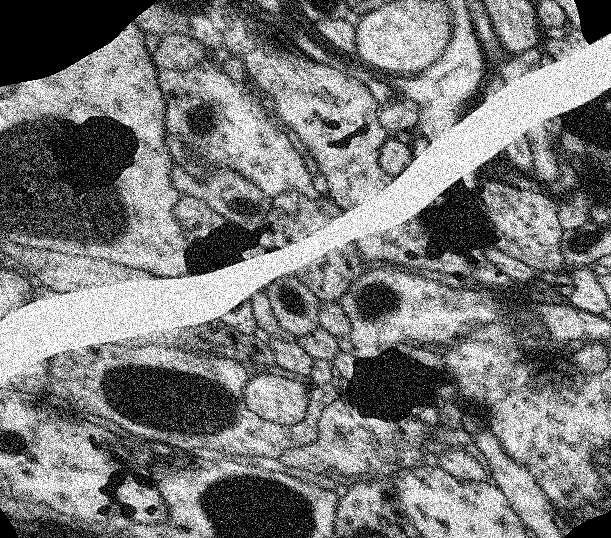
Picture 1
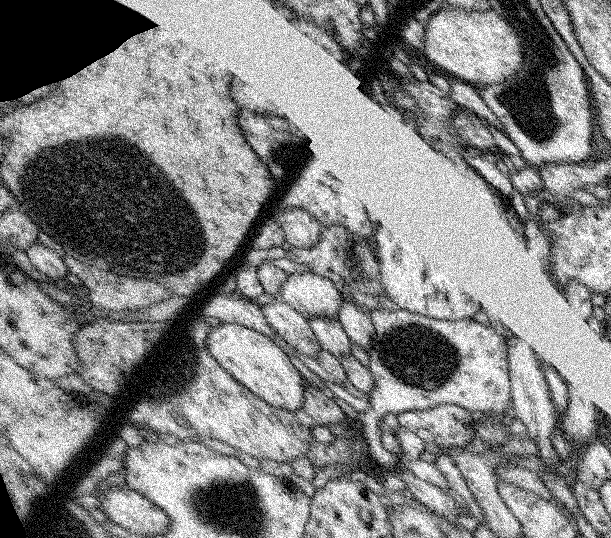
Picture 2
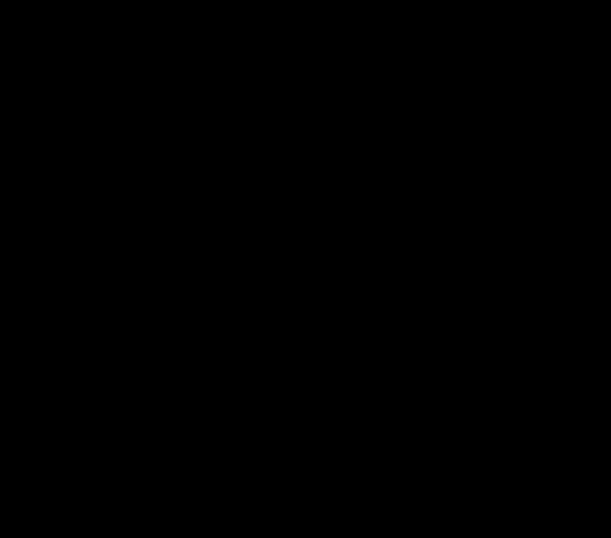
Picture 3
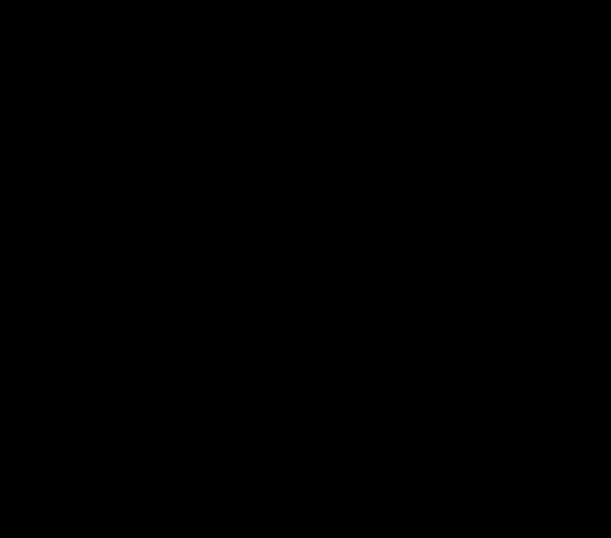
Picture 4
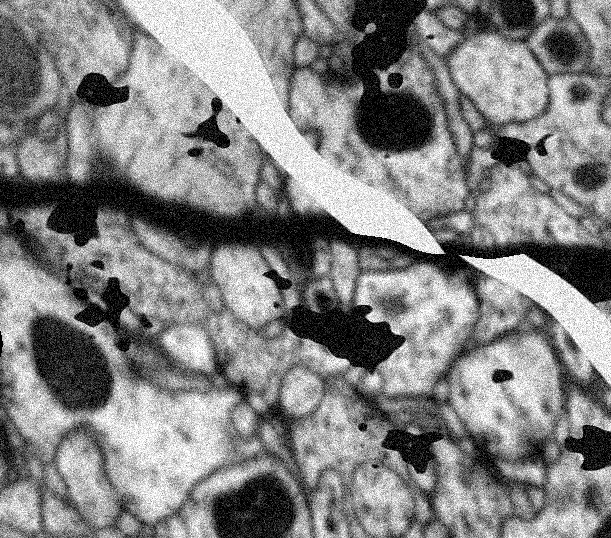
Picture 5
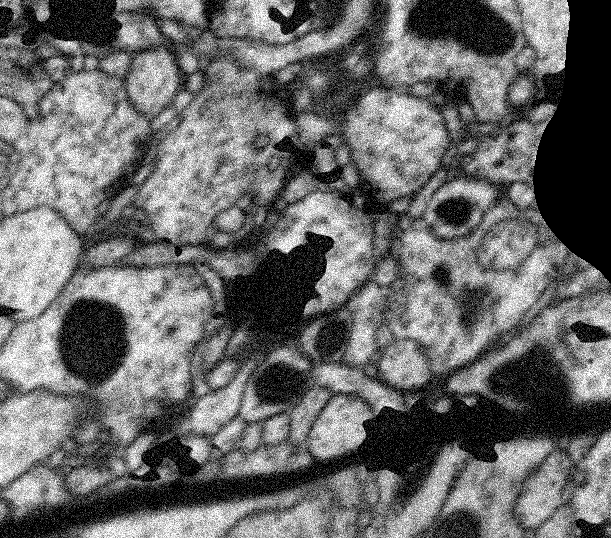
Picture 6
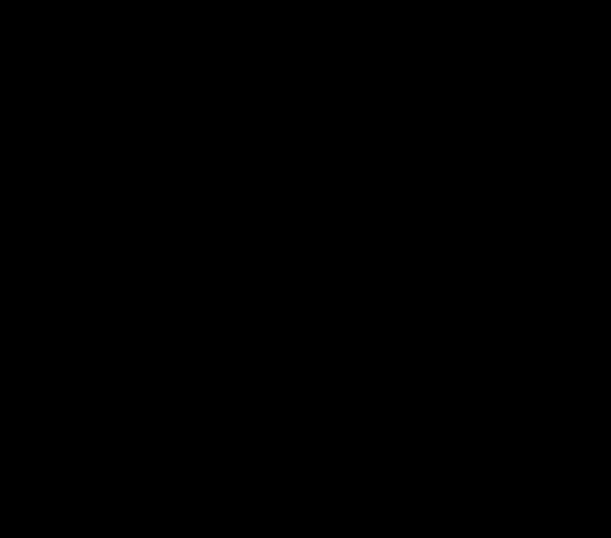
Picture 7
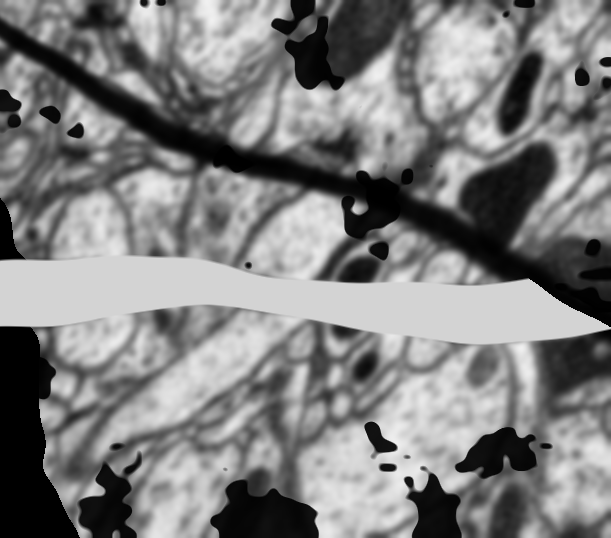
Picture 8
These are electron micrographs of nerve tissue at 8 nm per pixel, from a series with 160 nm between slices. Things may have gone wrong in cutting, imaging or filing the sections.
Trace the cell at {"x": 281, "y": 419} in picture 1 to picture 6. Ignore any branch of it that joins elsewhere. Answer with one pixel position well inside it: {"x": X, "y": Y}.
{"x": 341, "y": 428}

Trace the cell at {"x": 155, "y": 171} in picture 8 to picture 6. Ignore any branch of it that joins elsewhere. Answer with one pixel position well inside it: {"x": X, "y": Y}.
{"x": 126, "y": 337}

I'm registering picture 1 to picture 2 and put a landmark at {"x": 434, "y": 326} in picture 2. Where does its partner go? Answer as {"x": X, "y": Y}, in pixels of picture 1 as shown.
{"x": 392, "y": 276}

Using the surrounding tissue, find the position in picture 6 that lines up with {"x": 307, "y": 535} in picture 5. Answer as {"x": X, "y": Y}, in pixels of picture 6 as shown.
{"x": 552, "y": 326}

